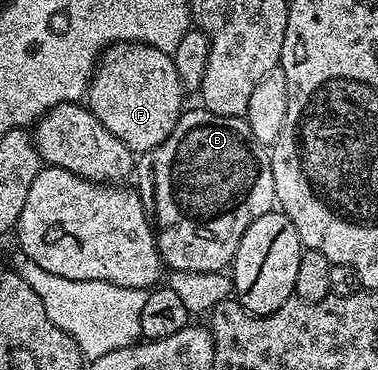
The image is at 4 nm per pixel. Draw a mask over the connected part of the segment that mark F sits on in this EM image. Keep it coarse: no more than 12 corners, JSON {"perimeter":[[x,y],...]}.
{"perimeter":[[110,44],[89,111],[134,154],[175,130],[187,95],[170,53]]}

